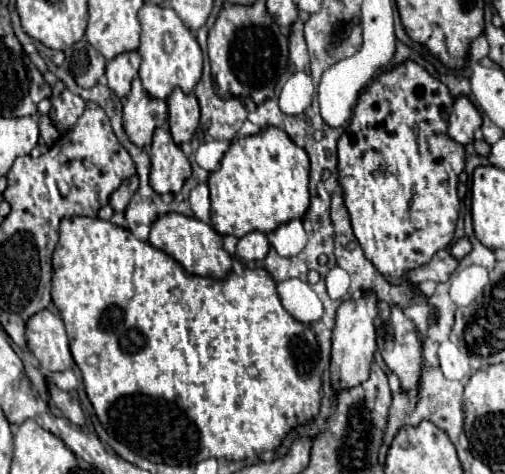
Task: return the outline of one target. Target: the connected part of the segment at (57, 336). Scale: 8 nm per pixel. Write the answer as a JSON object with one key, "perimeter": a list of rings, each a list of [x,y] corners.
{"perimeter":[[[47,308],[39,310],[27,320],[25,338],[29,350],[39,360],[43,370],[63,372],[73,366],[73,356],[69,352],[69,340],[63,320]]]}

